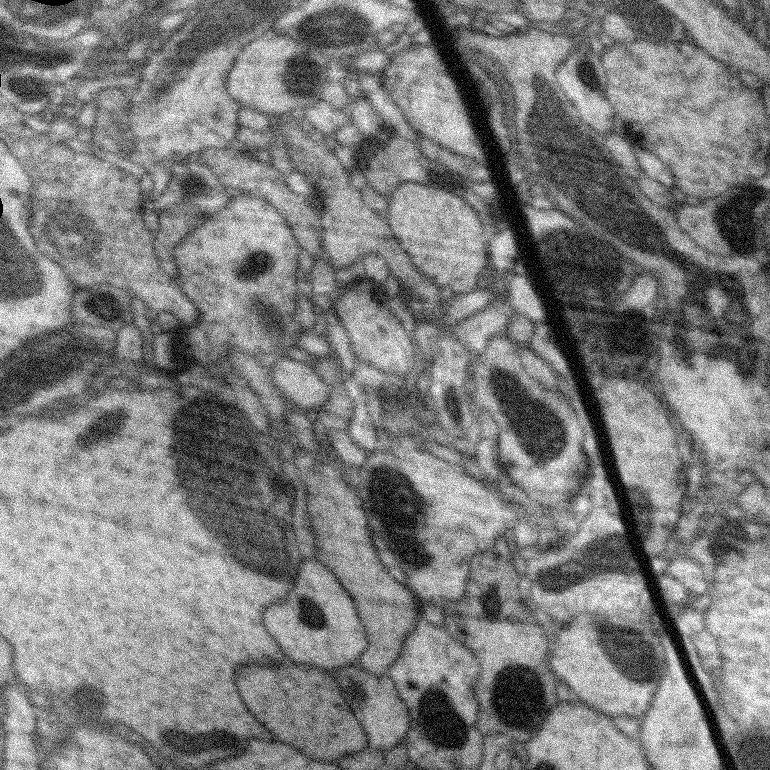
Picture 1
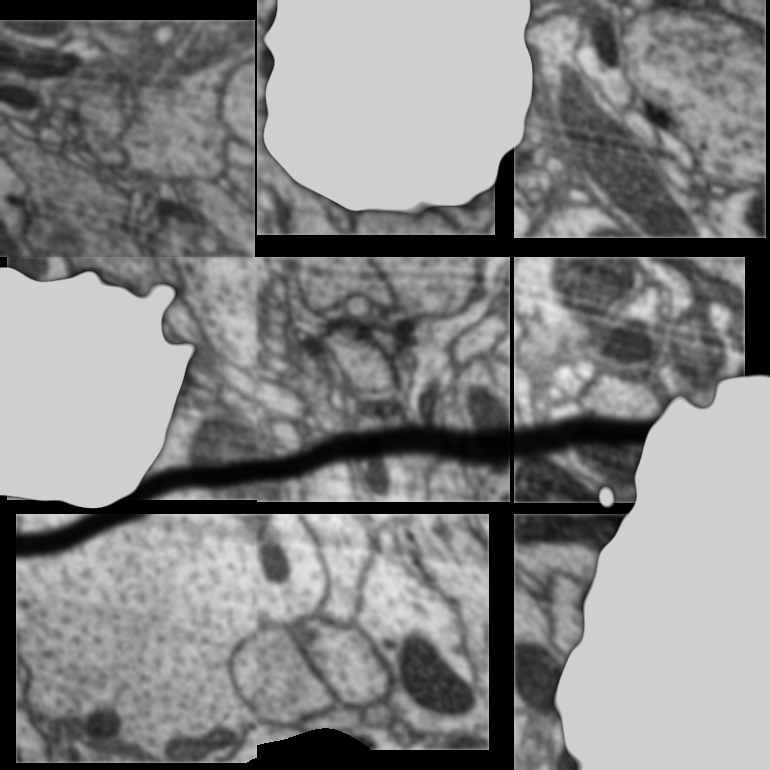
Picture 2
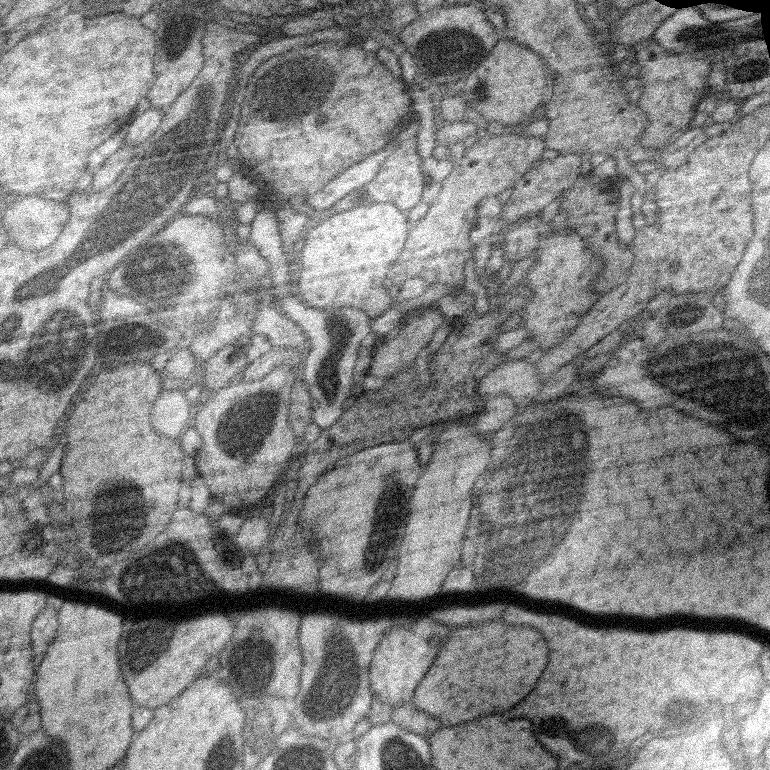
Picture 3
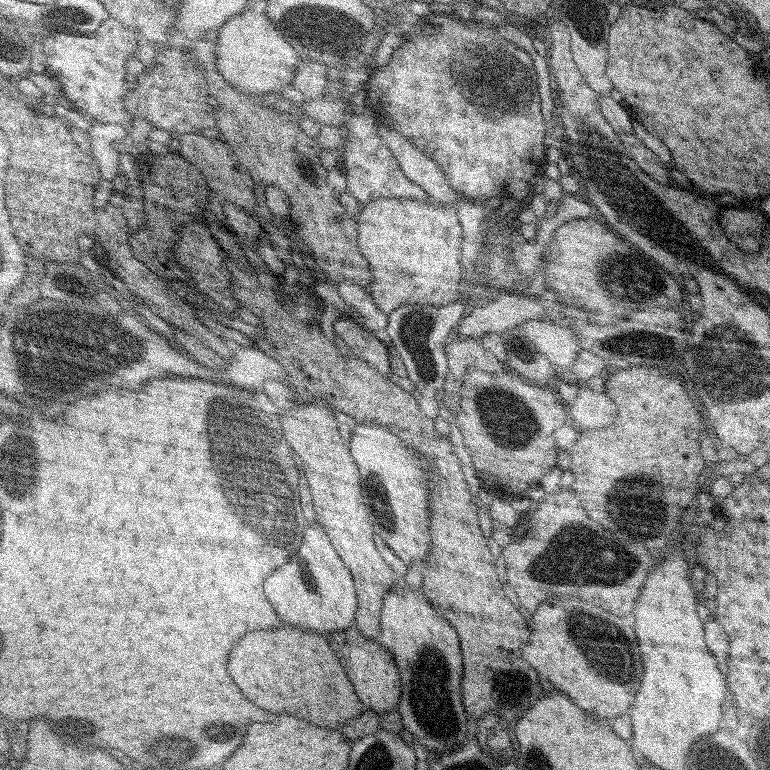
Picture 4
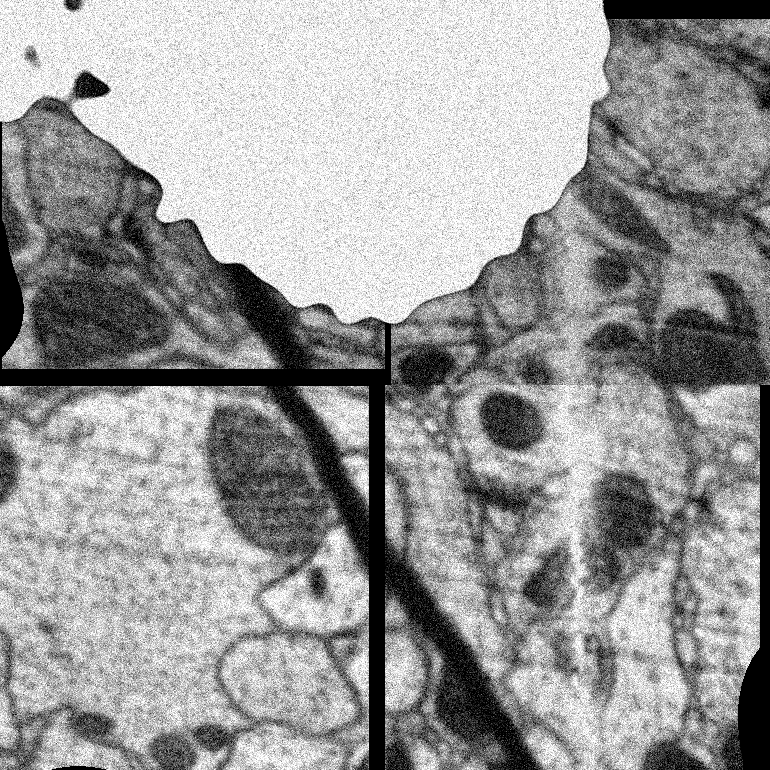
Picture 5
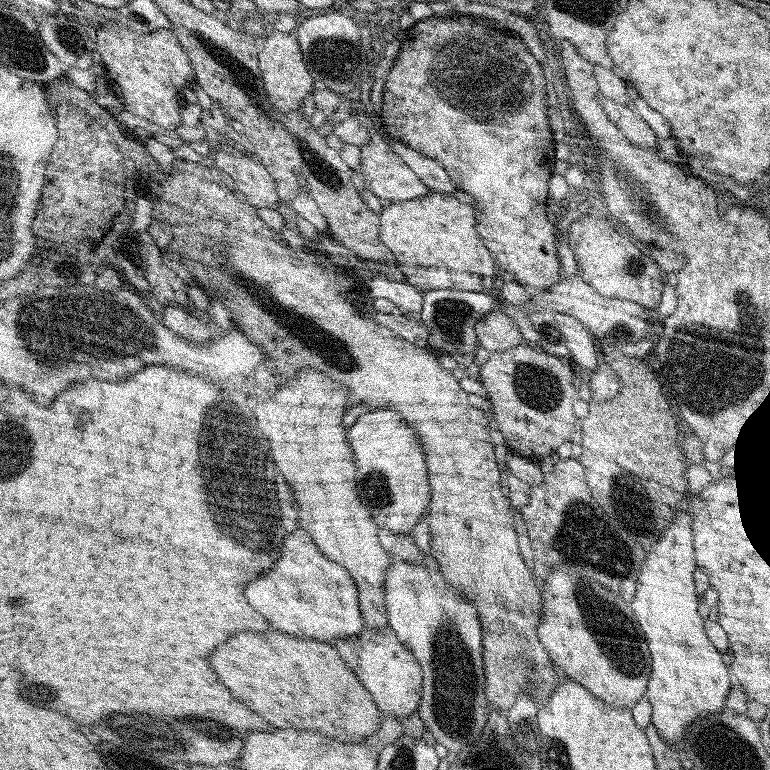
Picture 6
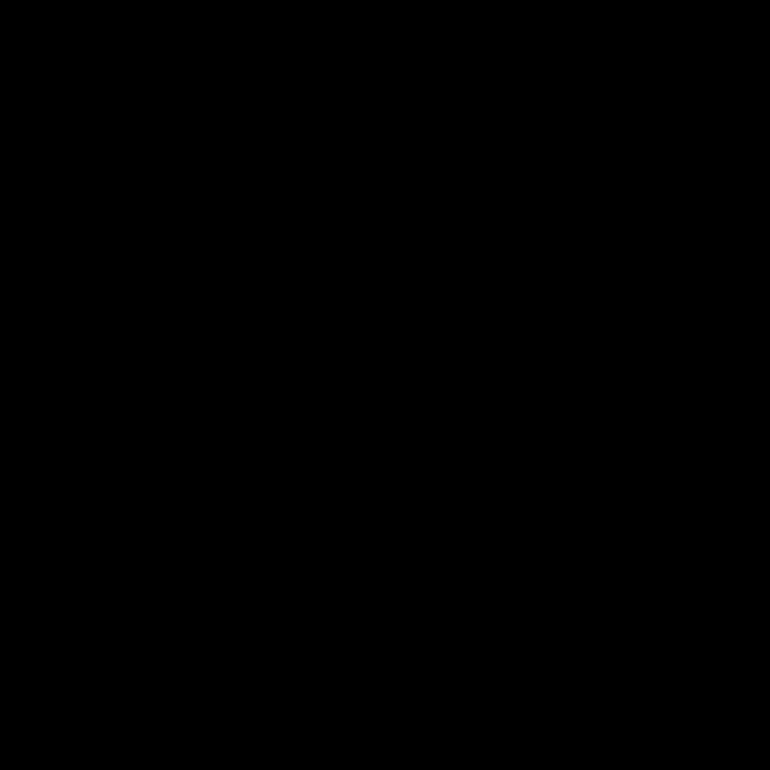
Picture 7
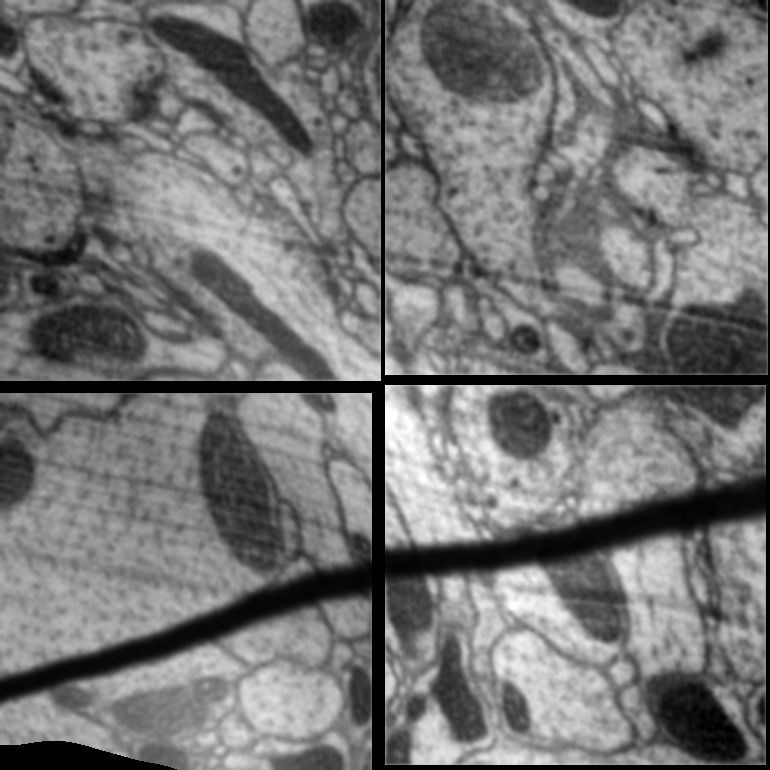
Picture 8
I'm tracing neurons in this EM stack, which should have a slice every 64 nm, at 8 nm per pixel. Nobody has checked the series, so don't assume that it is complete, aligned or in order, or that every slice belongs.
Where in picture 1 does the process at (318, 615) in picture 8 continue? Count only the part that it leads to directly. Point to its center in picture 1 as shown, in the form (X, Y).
(315, 717)

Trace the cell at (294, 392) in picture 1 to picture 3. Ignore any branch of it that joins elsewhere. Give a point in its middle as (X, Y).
(518, 379)

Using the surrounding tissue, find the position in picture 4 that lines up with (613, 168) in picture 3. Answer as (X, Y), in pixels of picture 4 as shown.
(147, 148)

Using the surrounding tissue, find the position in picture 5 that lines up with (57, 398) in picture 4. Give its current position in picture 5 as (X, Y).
(40, 405)

